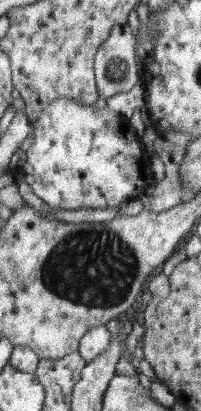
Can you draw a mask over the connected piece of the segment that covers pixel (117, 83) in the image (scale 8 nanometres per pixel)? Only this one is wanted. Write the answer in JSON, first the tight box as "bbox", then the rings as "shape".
{"bbox":[95,25,141,97],"shape":[[[118,25],[99,48],[95,58],[96,81],[103,97],[127,93],[141,78],[137,66],[135,35],[129,25]]]}

